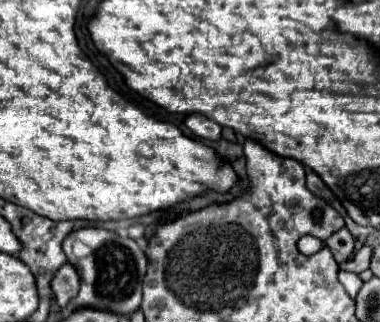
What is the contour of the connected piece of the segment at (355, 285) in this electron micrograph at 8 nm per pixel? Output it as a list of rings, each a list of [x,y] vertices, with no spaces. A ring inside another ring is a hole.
[[[340,270],[340,274],[338,274],[338,280],[340,280],[340,282],[342,282],[342,286],[346,288],[348,296],[350,296],[352,300],[356,300],[356,294],[358,294],[358,290],[362,288],[362,280],[358,278],[358,274],[354,274],[354,272],[348,272],[348,270]]]

